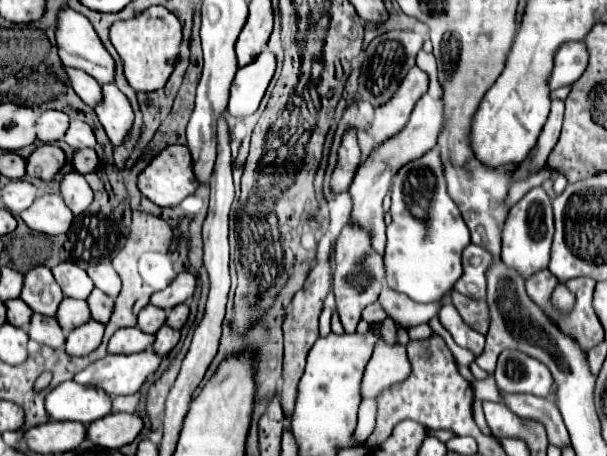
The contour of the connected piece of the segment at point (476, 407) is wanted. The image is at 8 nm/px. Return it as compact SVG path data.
M475 400L473 402L473 416L475 419L475 422L477 423L478 427L483 431L483 433L487 435L492 435L491 430L487 426L483 408L482 408L483 402L481 400Z

